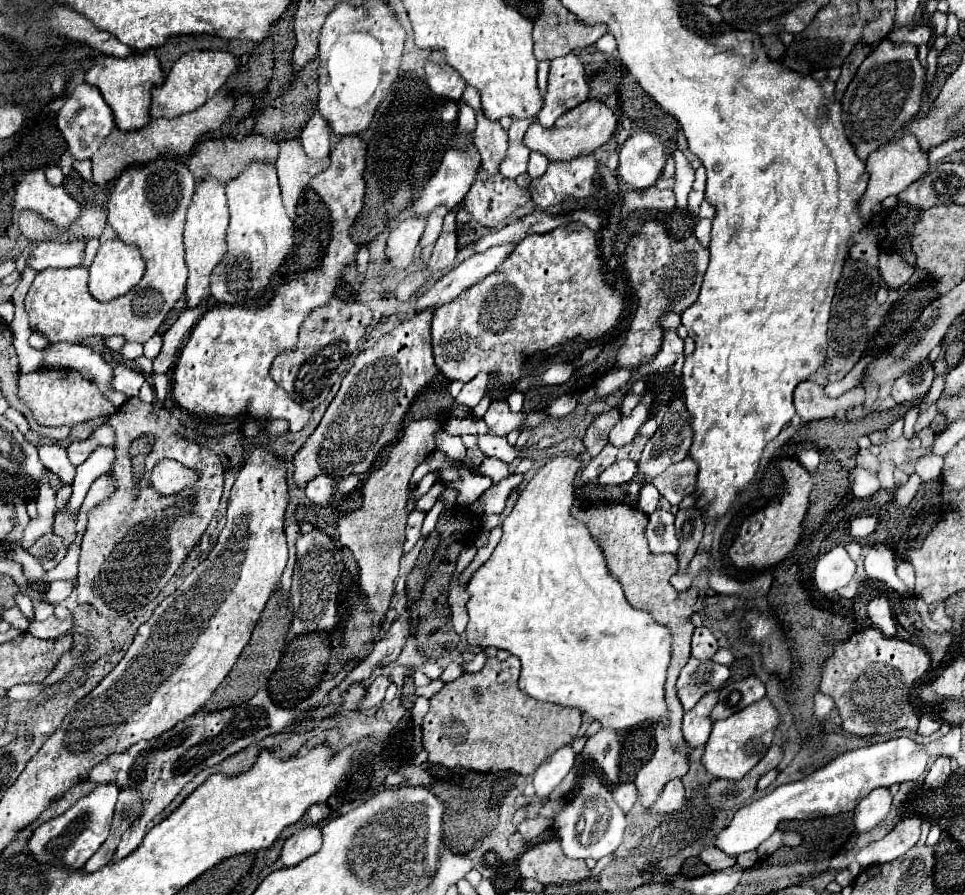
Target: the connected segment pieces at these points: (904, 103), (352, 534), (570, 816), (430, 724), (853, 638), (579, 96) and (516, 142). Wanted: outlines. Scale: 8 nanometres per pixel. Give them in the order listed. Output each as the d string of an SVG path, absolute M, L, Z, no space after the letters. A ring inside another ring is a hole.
M884 39L864 59L842 99L846 137L862 161L866 161L872 151L886 145L894 133L920 111L922 83L924 69L918 63L918 49L910 43L892 43Z
M436 419L412 421L402 437L394 441L390 447L390 455L384 467L370 473L363 486L363 504L358 511L352 511L352 517L346 513L338 519L338 535L342 545L346 545L352 555L358 559L358 567L362 573L360 587L366 593L366 603L358 603L354 613L350 615L350 623L360 623L360 627L344 629L344 643L348 647L348 657L362 657L364 647L372 641L376 629L380 627L390 599L394 595L394 579L398 575L398 563L402 557L404 543L404 525L406 525L406 501L410 495L408 481L412 471L432 453L434 449L434 431L440 427Z
M582 771L582 789L578 797L554 817L554 829L562 843L564 853L570 859L602 859L618 849L622 843L622 833L626 829L626 815L614 803L610 789L602 785L602 781L592 771Z
M510 655L506 661L488 657L482 671L464 673L456 681L444 683L444 687L430 699L430 711L422 721L422 747L428 751L428 761L448 769L464 767L478 773L514 769L520 775L532 775L552 751L570 745L578 737L580 711L528 697L518 689L518 673L518 657ZM474 693L480 693L480 701L474 701Z
M866 627L854 631L846 641L834 643L834 653L822 667L820 687L826 687L826 693L834 697L842 727L852 735L888 735L898 729L916 731L918 715L908 703L908 691L928 667L930 657L922 647Z
M576 55L552 59L548 75L548 93L544 99L544 107L538 113L540 125L552 127L562 113L586 101L586 97L588 85L580 59Z
M526 117L526 119L512 119L512 125L508 130L508 149L506 159L500 167L500 175L508 177L508 179L516 179L518 175L526 173L526 163L528 163L528 155L530 151L522 145L522 135L526 133L526 129L530 127L534 119Z

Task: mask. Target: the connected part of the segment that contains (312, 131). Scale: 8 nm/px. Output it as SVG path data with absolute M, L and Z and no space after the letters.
M314 111L300 137L304 151L312 159L322 159L330 153L330 125L318 111Z

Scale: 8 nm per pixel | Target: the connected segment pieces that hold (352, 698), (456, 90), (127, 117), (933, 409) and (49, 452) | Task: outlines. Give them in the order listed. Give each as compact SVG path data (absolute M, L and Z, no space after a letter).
M350 685L348 691L342 693L342 701L344 701L342 705L344 705L344 709L356 709L358 703L362 701L362 697L364 697L364 687Z
M432 51L428 55L424 63L424 73L426 73L426 83L434 95L450 101L460 101L466 81L458 75L458 71L454 71L454 67L446 63L444 51Z
M148 49L144 53L134 53L128 57L98 57L94 65L86 71L86 83L98 87L104 101L114 111L114 121L118 129L138 129L144 127L150 119L150 87L162 83L164 73L160 69L160 63L154 55L154 49Z
M936 404L930 405L918 416L915 424L915 432L918 433L923 428L928 427L933 422L937 414L938 410Z
M58 443L40 445L40 447L38 447L38 453L40 453L40 461L42 461L50 471L54 471L56 475L60 475L66 483L72 483L76 469L74 469L74 465L70 463L68 453L66 453L64 447L60 447Z

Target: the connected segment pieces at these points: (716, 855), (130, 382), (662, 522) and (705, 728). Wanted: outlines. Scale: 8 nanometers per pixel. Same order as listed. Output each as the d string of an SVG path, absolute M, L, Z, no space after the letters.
M706 847L702 849L702 853L698 855L702 863L706 863L712 871L714 869L724 869L724 867L730 867L736 863L736 857L730 857L726 853L722 853L718 847Z
M117 365L114 369L114 385L112 387L116 391L124 393L126 397L134 397L134 395L138 395L144 381L146 379L142 373L130 369L128 365Z
M656 509L644 529L648 547L652 553L678 553L678 539L674 533L674 515L664 509Z
M712 691L708 695L704 695L694 709L690 709L688 713L684 713L682 719L682 735L684 741L690 749L696 749L700 745L704 745L710 737L712 731L712 721L710 721L710 711L714 707L718 699L718 691Z

